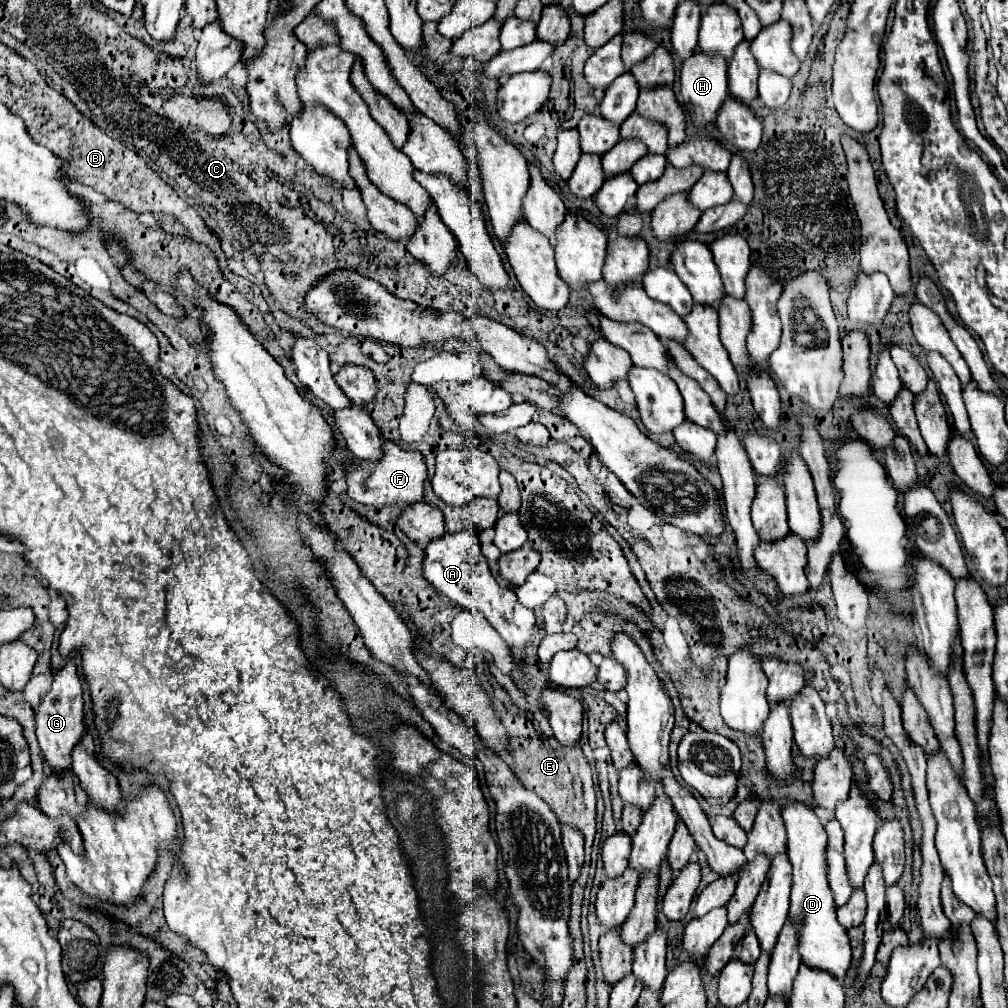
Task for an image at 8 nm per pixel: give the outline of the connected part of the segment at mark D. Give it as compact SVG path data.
M788 800L782 808L782 818L788 832L788 856L794 868L790 914L798 928L802 962L812 968L826 970L838 978L844 978L846 970L852 966L852 950L846 930L836 920L834 894L830 892L826 880L826 830L814 810L808 808L804 802Z

